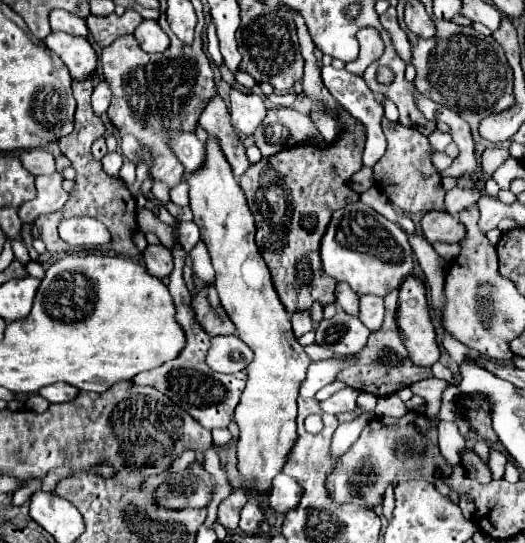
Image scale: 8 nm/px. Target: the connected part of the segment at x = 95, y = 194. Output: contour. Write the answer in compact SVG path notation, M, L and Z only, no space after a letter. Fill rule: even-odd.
M88 76L86 80L72 80L73 96L78 102L76 106L76 118L74 118L74 130L64 136L62 140L58 140L58 146L60 146L60 152L72 162L72 168L76 170L76 186L74 186L74 192L70 194L68 202L64 204L62 210L54 212L54 214L46 214L46 216L40 216L36 222L34 222L34 228L32 228L32 236L40 238L44 244L46 244L46 250L50 254L56 254L56 252L70 252L70 246L60 236L58 236L58 224L64 220L64 218L72 218L72 216L90 216L90 218L96 218L100 220L104 226L108 226L110 234L112 234L112 240L108 244L108 250L114 250L116 254L124 254L124 256L130 256L130 258L136 258L140 256L140 250L134 246L132 242L132 236L138 232L138 224L136 224L136 200L134 196L128 192L126 184L120 180L120 178L110 178L104 170L102 170L102 164L92 156L90 148L92 144L104 136L106 132L106 126L102 122L102 118L98 114L92 112L92 106L90 106L90 94L92 94L92 76Z

